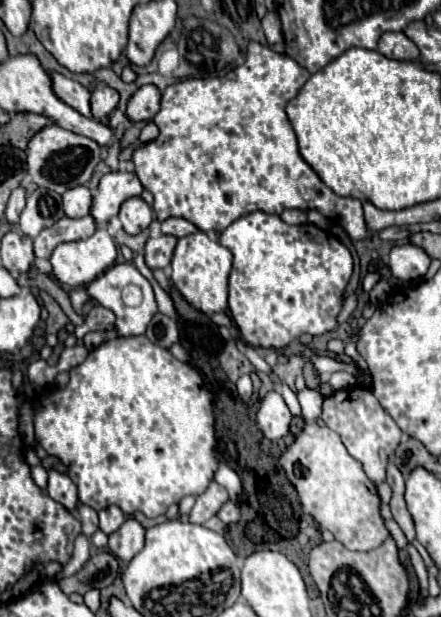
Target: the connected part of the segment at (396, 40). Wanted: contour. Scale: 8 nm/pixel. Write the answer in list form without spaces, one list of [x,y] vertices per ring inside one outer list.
[[[386,32],[378,42],[378,52],[386,58],[394,58],[400,62],[416,62],[420,52],[416,44],[404,36],[404,32]]]

